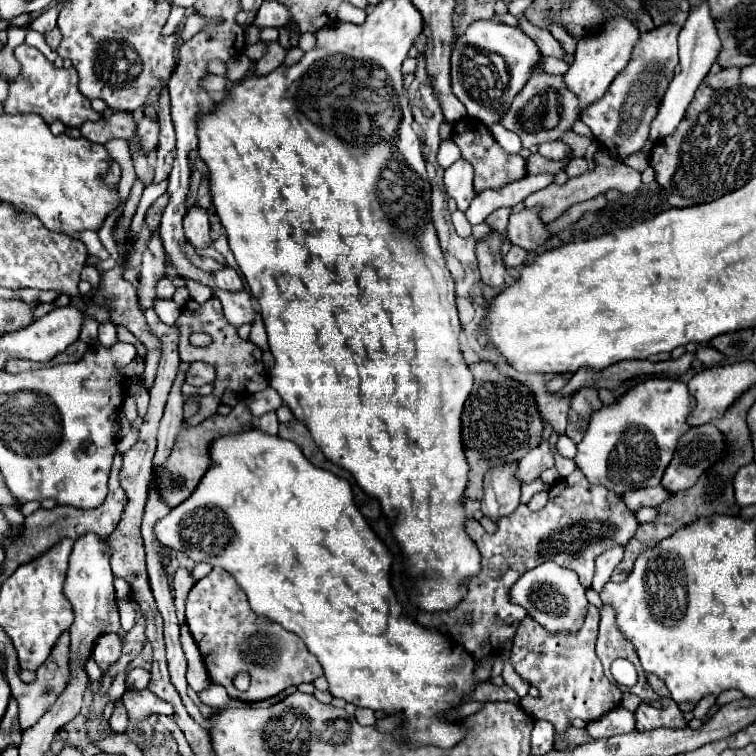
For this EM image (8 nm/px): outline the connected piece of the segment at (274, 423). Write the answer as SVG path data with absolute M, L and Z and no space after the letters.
M264 413L260 419L258 419L258 429L266 435L276 435L278 433L278 419L276 419L276 413Z

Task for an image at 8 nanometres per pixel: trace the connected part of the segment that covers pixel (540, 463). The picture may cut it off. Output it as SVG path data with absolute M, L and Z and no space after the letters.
M540 443L538 447L530 449L518 463L518 471L516 471L516 479L520 481L520 485L532 483L540 477L540 473L544 469L554 467L554 459L552 459L552 451L548 447L548 443Z

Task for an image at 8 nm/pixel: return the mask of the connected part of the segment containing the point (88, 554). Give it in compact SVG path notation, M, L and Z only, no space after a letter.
M84 533L80 539L76 539L72 555L70 555L70 567L64 583L64 593L68 601L72 603L74 609L74 623L70 627L70 645L69 668L76 669L84 661L80 661L76 655L82 655L84 659L91 654L92 643L101 632L113 632L118 634L122 641L126 632L120 627L120 613L112 607L114 603L114 575L110 571L110 555L106 553L108 543L100 539L96 533Z

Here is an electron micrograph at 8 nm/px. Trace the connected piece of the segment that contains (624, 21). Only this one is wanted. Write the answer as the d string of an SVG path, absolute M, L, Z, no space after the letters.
M610 17L604 23L602 31L598 31L596 35L588 35L588 39L578 41L578 49L574 53L576 61L566 71L564 83L572 93L576 93L580 113L604 97L604 93L608 91L614 77L626 67L632 47L634 47L634 43L638 42L640 34L638 28L628 21L628 17Z

